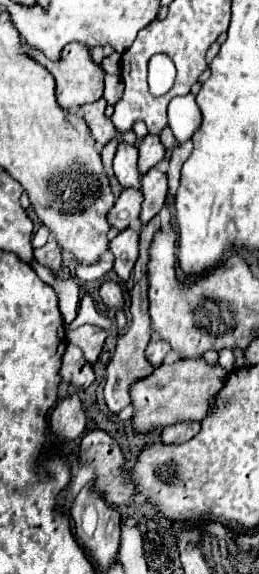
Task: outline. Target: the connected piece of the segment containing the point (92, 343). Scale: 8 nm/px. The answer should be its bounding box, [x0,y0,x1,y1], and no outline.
[66,325,106,363]

